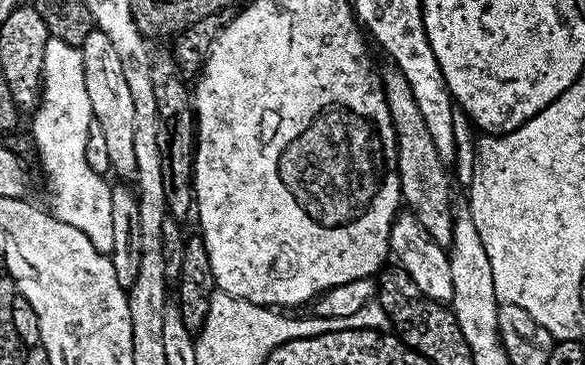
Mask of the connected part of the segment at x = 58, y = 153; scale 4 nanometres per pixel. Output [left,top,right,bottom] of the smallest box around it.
[32,36,114,253]

